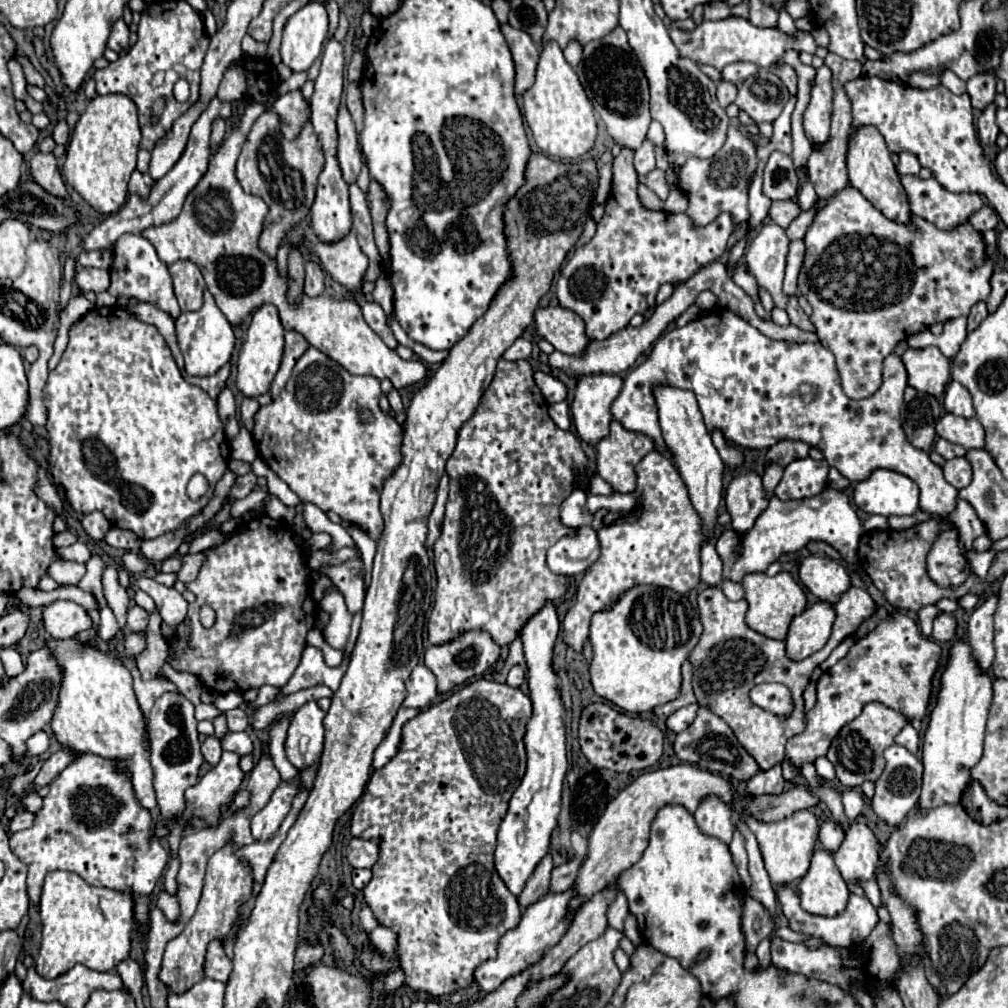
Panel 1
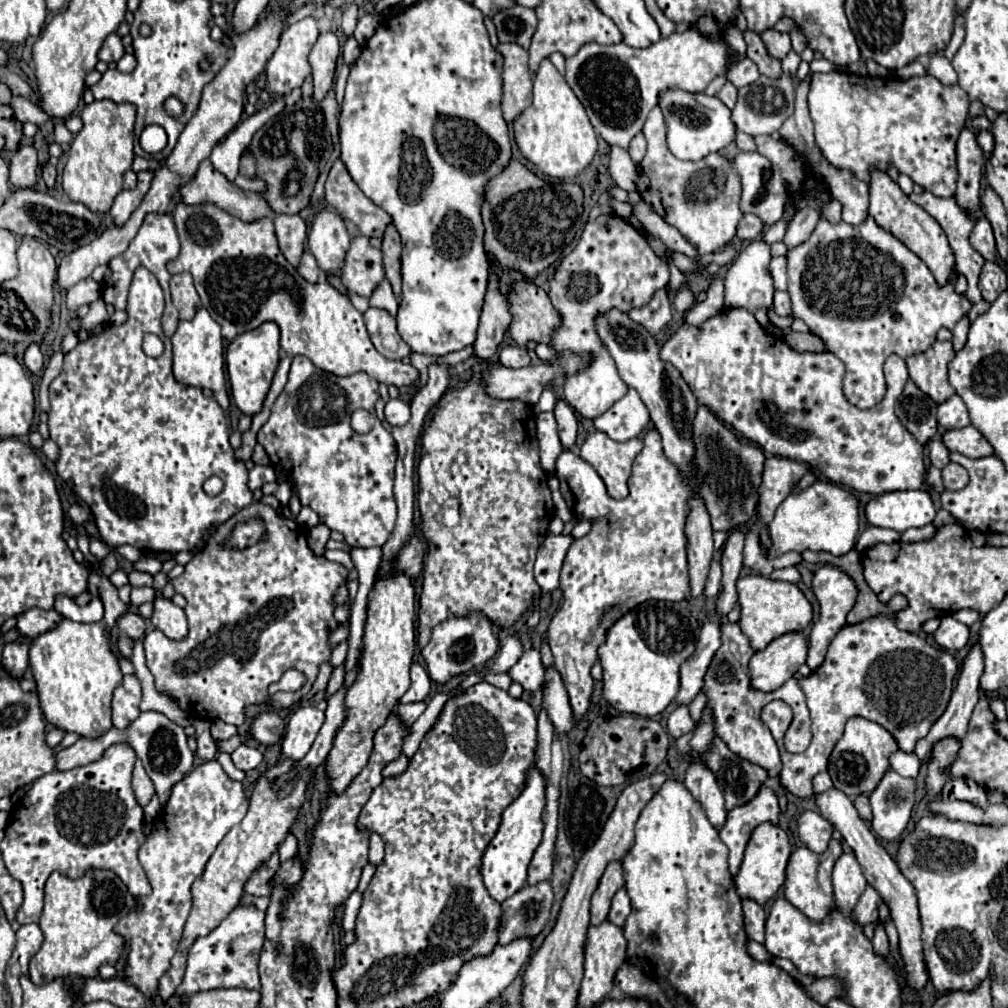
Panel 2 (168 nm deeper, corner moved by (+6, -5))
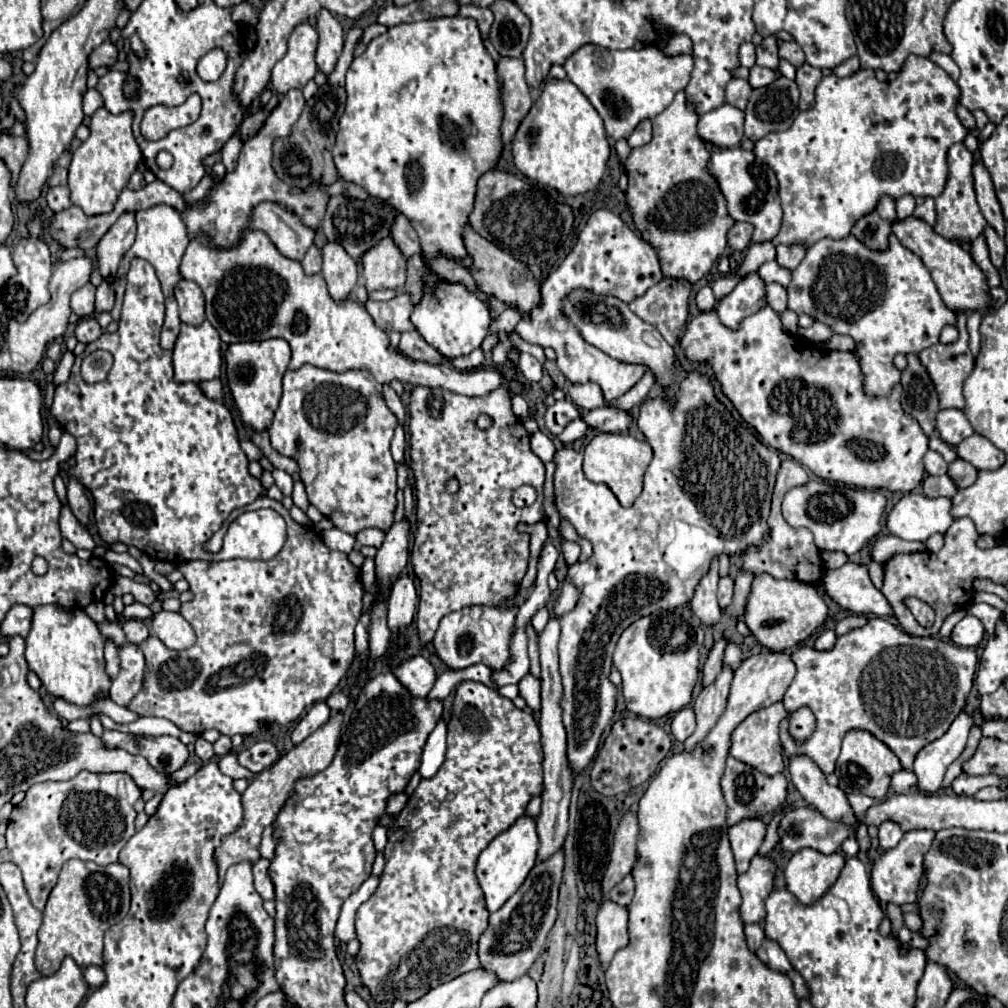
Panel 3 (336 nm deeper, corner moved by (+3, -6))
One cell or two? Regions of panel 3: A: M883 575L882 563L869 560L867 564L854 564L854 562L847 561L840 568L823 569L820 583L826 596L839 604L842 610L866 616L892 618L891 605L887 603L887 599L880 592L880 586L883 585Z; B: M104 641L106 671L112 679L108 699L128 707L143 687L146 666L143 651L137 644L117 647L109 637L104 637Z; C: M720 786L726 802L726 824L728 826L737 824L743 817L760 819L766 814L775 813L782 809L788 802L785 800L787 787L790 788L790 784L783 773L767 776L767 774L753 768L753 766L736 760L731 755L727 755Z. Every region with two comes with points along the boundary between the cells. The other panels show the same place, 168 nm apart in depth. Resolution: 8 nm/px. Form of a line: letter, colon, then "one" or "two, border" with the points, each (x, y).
A: two, border (866, 564), (865, 567), (870, 581), (879, 589)
B: two, border (118, 647), (120, 667), (118, 673), (112, 679)
C: one

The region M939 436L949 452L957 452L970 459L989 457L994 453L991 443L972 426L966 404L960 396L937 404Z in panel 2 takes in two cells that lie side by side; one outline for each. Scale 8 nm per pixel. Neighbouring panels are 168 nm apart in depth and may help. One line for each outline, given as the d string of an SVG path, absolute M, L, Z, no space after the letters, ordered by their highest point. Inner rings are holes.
M957 394L937 404L937 420L940 431L963 429L971 424L966 404Z
M972 424L963 429L940 431L939 436L949 452L957 452L970 459L989 457L994 453L991 443Z

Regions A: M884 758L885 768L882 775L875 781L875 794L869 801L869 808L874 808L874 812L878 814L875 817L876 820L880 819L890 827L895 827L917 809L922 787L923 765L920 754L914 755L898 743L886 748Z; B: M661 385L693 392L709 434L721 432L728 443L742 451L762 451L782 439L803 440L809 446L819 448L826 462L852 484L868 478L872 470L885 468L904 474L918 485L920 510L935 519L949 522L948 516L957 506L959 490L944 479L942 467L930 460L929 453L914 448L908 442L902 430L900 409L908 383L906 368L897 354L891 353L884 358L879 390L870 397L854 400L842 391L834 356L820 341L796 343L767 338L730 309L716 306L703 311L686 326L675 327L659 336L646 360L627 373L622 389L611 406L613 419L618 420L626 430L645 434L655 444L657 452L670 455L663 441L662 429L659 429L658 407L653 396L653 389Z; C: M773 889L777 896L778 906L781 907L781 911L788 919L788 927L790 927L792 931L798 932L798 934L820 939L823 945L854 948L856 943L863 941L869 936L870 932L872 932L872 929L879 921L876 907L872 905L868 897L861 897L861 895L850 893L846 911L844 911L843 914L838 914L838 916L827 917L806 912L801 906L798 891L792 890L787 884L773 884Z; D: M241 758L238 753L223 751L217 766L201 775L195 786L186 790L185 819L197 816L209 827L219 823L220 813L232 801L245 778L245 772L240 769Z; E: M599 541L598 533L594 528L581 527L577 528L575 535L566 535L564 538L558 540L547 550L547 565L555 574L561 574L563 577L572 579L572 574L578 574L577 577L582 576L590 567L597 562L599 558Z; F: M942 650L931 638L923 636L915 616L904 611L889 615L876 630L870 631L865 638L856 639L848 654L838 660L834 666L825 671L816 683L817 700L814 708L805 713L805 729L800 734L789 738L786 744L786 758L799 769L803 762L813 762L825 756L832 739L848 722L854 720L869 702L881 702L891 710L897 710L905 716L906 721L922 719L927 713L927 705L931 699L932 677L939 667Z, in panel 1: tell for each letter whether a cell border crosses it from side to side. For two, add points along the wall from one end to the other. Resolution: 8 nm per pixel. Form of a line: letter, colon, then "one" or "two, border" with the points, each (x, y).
A: one
B: one
C: one
D: one
E: one
F: one

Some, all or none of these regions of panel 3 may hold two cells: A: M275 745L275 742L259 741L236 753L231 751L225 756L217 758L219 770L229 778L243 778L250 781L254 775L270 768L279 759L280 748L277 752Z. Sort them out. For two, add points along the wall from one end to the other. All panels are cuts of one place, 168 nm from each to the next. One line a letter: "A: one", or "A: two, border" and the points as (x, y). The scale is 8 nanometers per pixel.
A: two, border (237, 752), (237, 760), (254, 774)

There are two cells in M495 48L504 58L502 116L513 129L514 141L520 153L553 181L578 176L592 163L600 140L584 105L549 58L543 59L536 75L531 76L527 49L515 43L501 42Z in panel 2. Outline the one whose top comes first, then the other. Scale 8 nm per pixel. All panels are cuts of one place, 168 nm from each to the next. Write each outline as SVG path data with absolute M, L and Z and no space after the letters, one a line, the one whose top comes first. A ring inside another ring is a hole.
M501 43L495 46L504 58L502 72L502 116L512 126L514 120L533 101L533 76L529 71L529 53L515 43Z
M549 58L540 62L533 76L532 104L511 127L520 153L553 181L570 180L582 173L592 163L599 146L600 139L584 105Z

